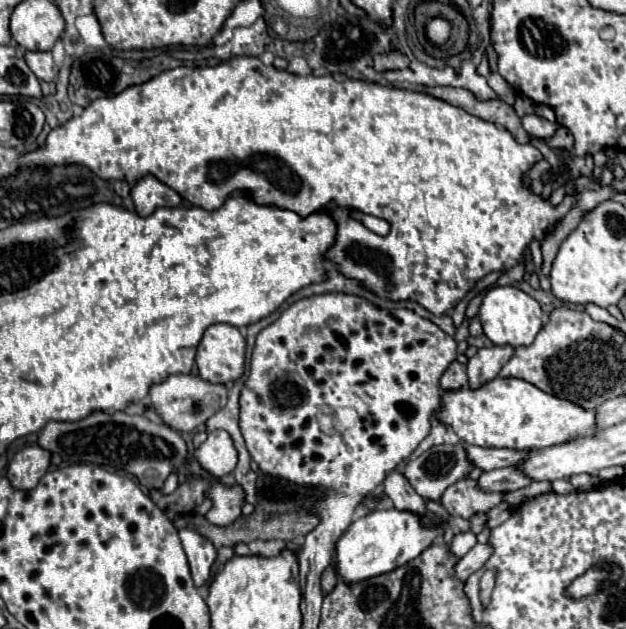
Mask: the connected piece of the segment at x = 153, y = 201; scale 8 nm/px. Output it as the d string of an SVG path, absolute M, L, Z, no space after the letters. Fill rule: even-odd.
M152 175L140 179L132 187L130 195L134 201L134 209L136 213L140 213L140 217L146 217L158 207L180 207L182 205L182 197Z

